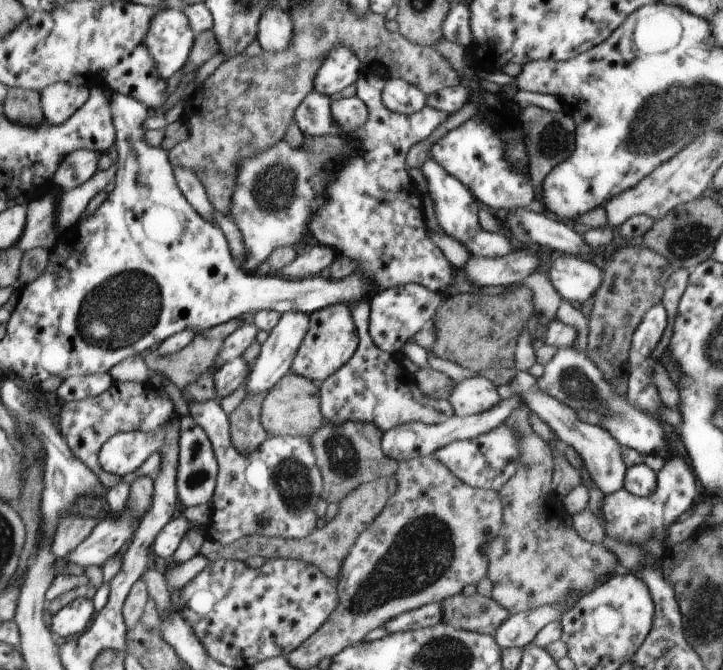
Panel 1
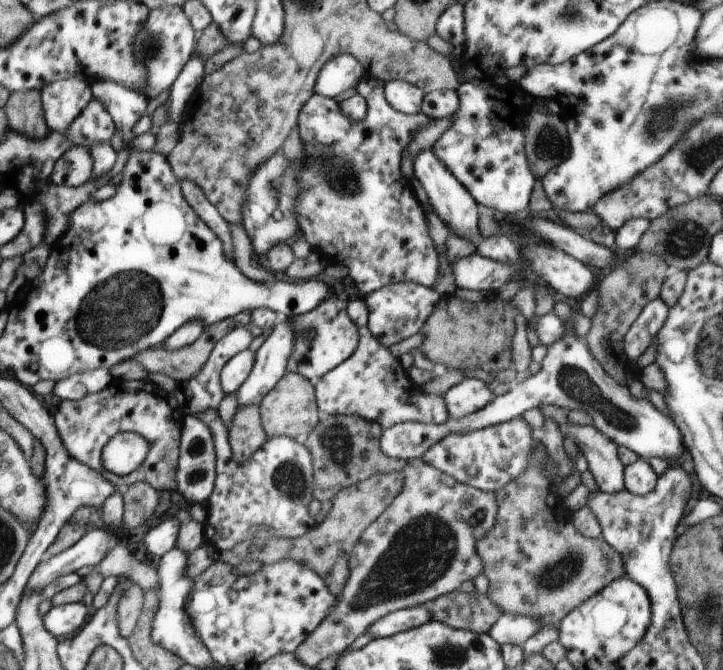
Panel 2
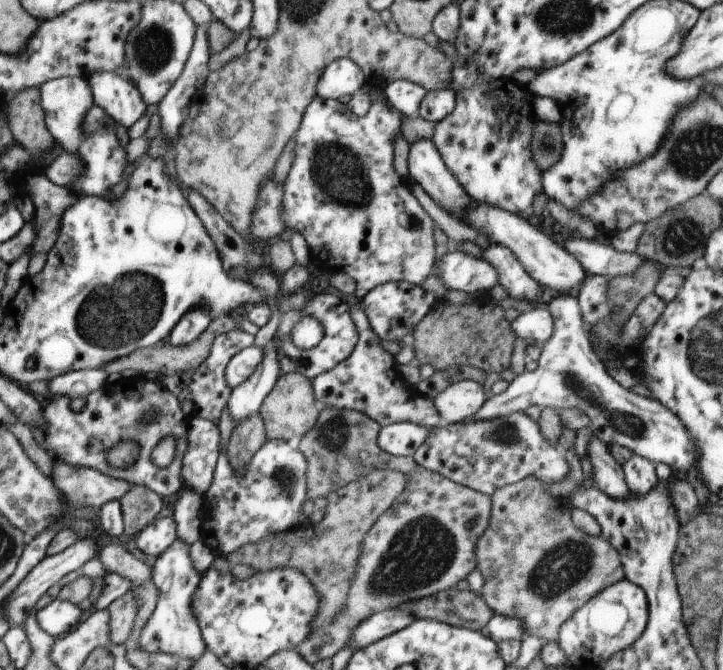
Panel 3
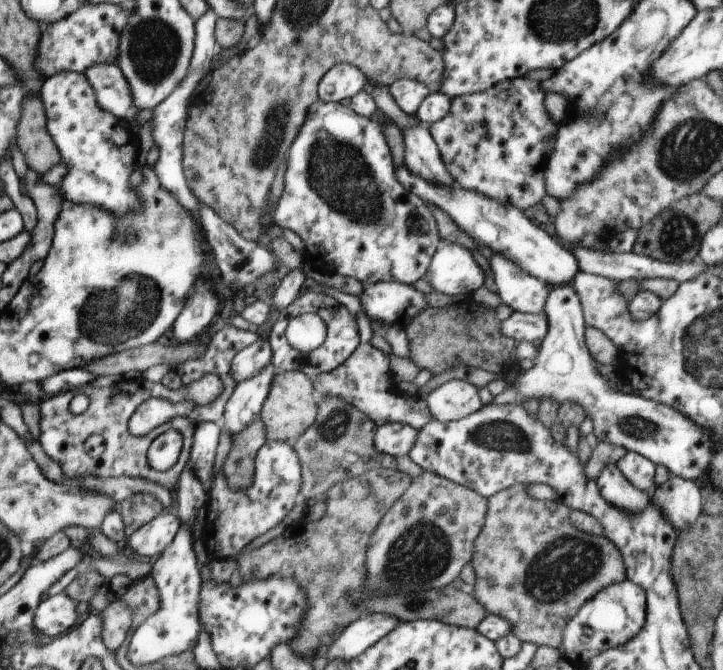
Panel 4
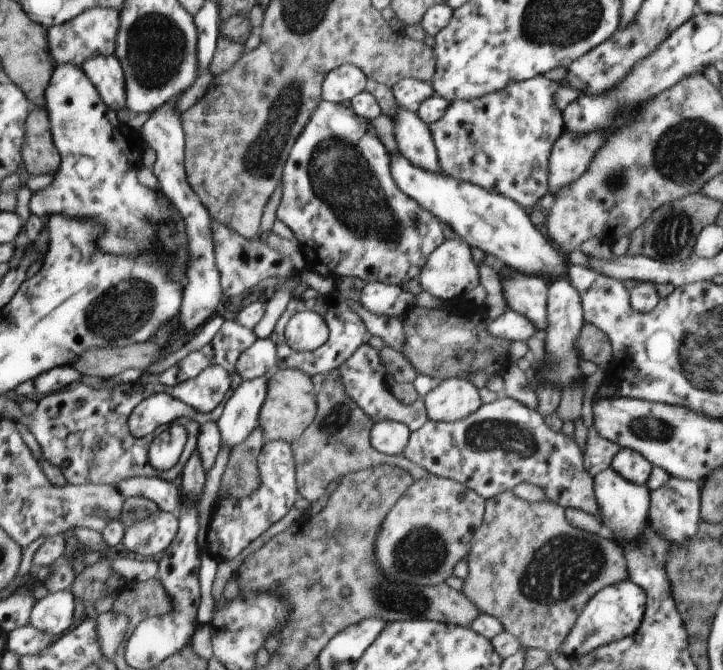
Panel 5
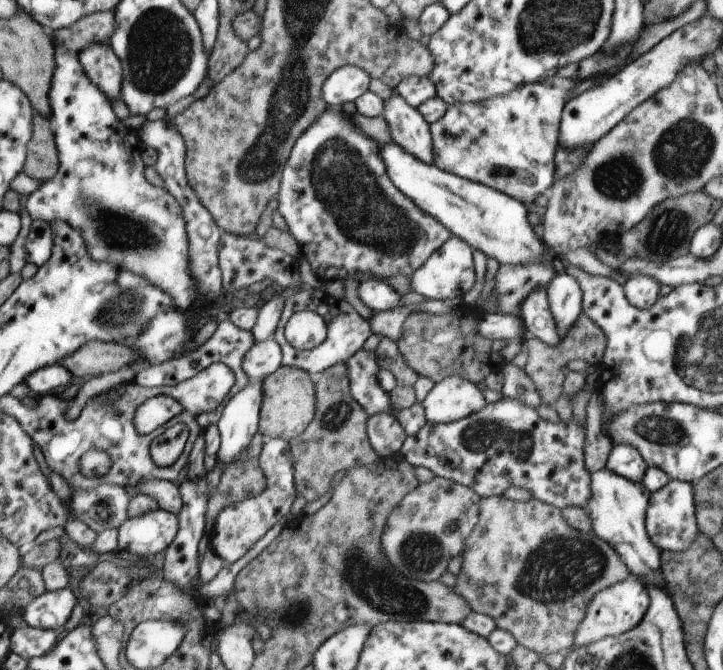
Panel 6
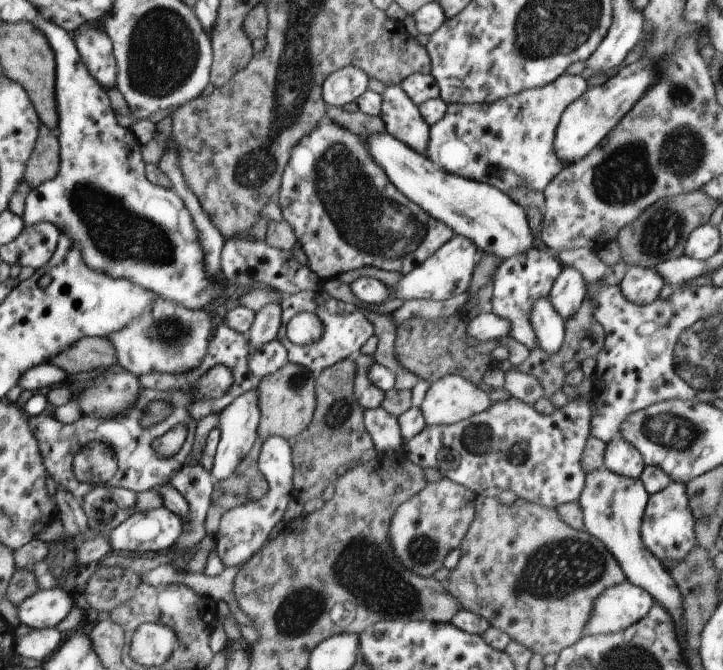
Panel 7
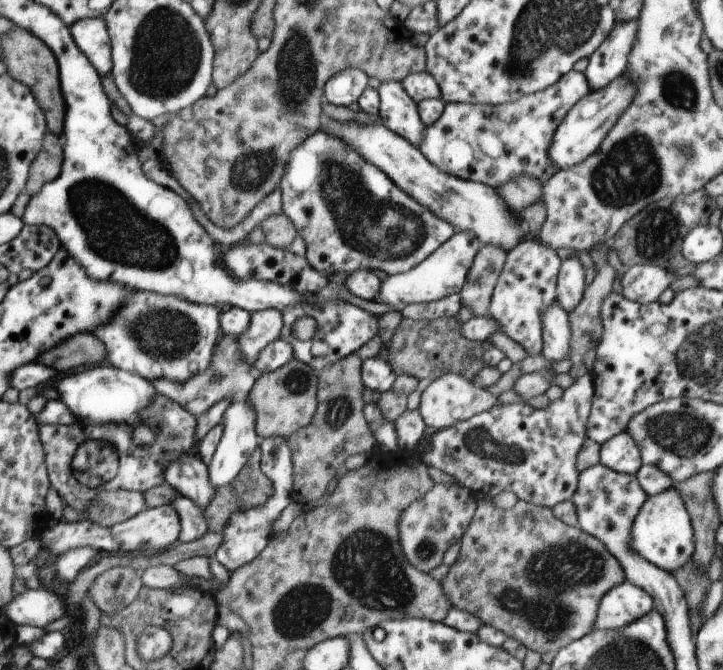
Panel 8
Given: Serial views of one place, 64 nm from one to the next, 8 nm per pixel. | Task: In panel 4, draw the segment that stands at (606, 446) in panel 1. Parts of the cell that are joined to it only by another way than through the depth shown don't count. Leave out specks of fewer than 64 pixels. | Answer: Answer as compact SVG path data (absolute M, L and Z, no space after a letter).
M616 464L604 465L596 482L599 493L610 504L628 512L640 512L650 503L650 493L632 486Z

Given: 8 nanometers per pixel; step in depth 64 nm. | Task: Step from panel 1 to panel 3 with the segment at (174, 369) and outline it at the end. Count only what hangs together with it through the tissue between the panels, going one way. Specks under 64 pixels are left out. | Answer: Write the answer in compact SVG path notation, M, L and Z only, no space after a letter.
M224 315L220 318L211 320L210 326L208 326L208 328L206 328L206 330L190 344L173 347L172 345L166 343L160 348L158 348L158 346L153 346L146 347L145 349L138 349L131 352L129 355L120 357L119 359L104 365L102 368L108 374L112 374L112 372L114 372L114 374L116 374L116 372L122 374L123 370L132 369L140 371L143 376L148 372L160 372L168 377L175 376L175 374L198 368L198 366L200 366L208 358L214 339L222 333L230 332L236 328L236 322L234 321L232 315Z

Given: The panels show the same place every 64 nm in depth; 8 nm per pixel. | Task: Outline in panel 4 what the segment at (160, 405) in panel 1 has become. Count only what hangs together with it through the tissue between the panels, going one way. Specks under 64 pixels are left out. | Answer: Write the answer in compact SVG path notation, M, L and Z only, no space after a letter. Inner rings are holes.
M210 373L200 380L191 382L188 387L175 391L166 388L161 382L147 381L142 376L132 379L122 378L108 387L96 388L90 386L76 391L66 391L53 395L49 400L39 404L41 434L38 442L42 445L44 452L61 466L63 473L70 482L77 482L78 477L85 477L86 475L104 478L129 476L159 484L161 487L172 491L176 489L178 479L189 460L188 455L193 443L195 422L191 422L184 416L176 417L176 421L168 420L153 428L148 434L136 436L129 431L128 421L134 411L148 399L166 399L174 403L188 401L194 402L198 406L204 406L214 402L222 389L223 384L220 377ZM78 393L84 393L88 396L89 405L85 412L76 415L70 412L69 404ZM175 425L183 435L182 452L172 468L167 471L154 470L147 459L150 445L157 436L174 428Z

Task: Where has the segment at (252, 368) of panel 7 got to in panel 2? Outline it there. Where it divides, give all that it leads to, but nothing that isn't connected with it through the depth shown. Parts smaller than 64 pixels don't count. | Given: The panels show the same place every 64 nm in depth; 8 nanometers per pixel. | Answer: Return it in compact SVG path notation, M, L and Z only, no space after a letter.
M249 349L233 356L220 371L219 381L226 395L236 393L248 378L255 361L255 354Z

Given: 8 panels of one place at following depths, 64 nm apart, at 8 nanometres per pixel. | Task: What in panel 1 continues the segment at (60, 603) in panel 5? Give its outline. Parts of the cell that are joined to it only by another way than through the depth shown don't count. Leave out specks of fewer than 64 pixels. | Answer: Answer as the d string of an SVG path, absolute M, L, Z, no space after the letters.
M82 594L52 615L52 630L66 639L75 638L90 626L94 618L92 614L94 614L92 599Z

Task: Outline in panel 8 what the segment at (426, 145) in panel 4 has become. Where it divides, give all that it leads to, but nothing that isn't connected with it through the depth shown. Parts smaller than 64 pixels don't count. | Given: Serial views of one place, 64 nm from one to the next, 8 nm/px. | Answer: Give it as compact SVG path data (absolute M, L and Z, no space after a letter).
M386 81L380 85L377 119L388 130L418 147L427 125L420 118L417 104L404 90L401 81Z

